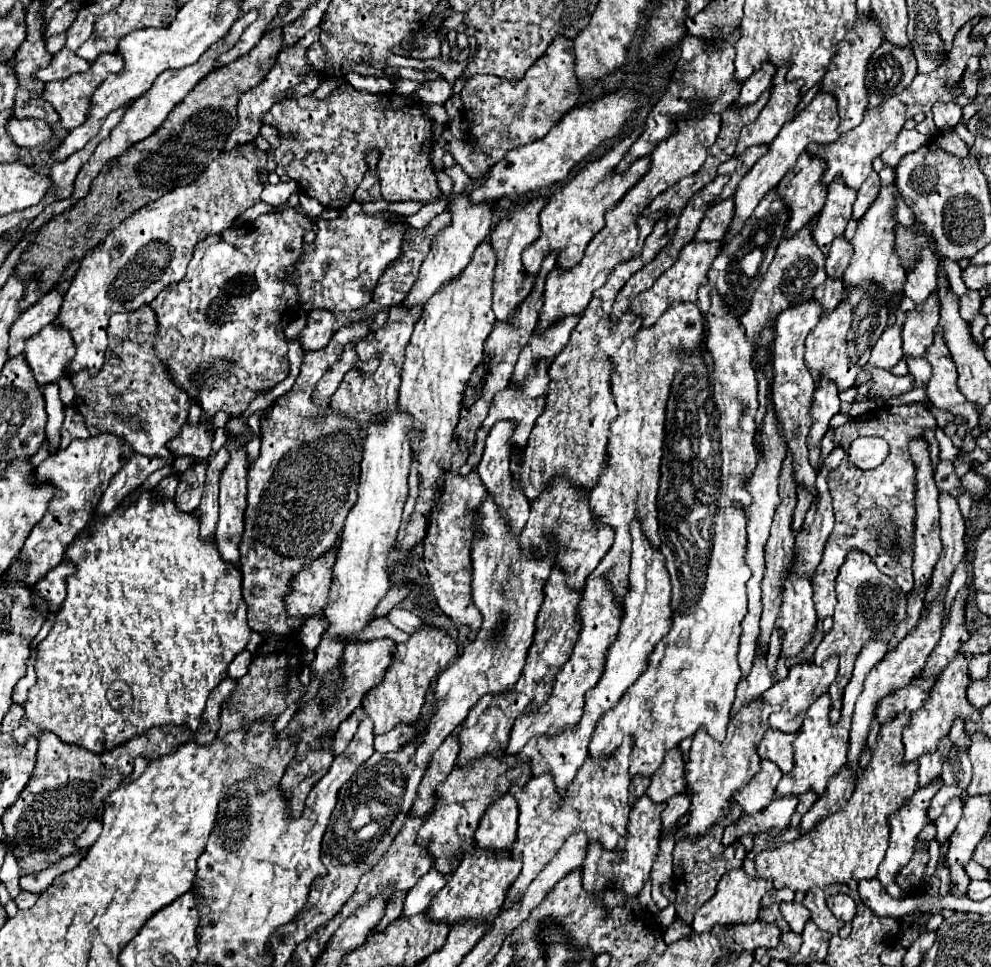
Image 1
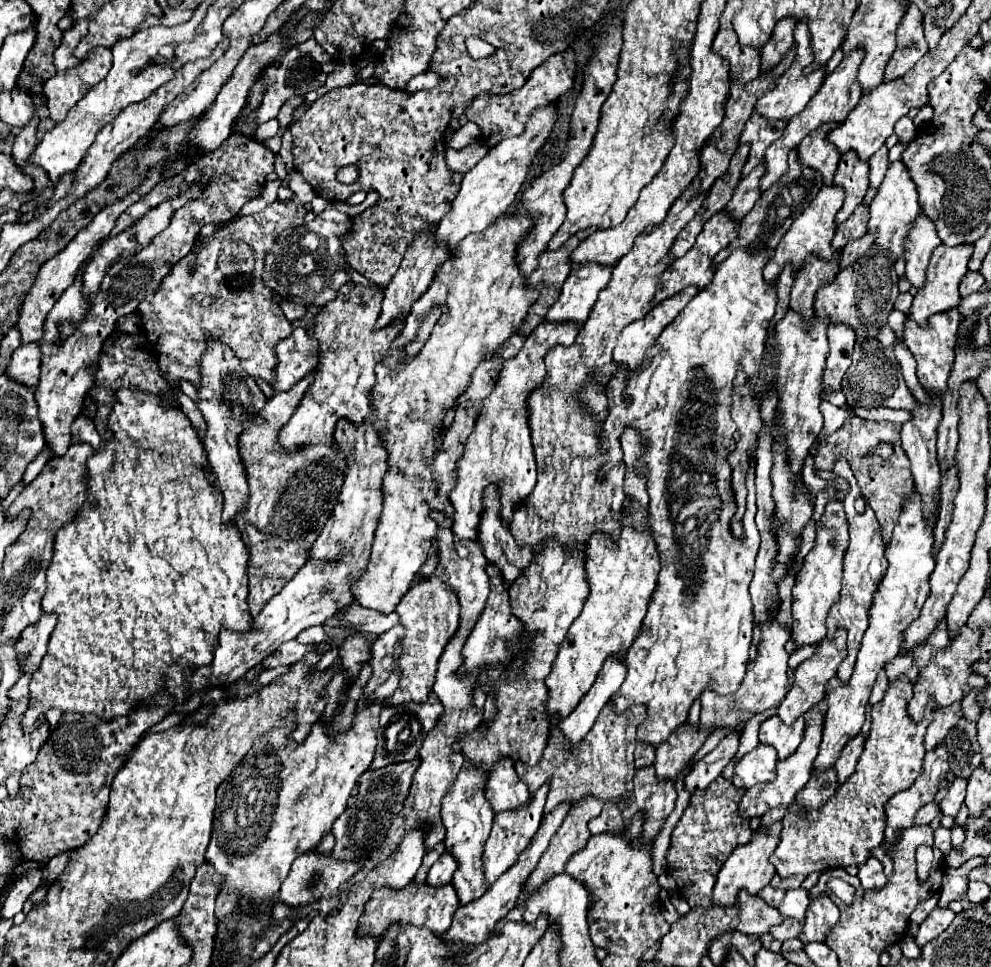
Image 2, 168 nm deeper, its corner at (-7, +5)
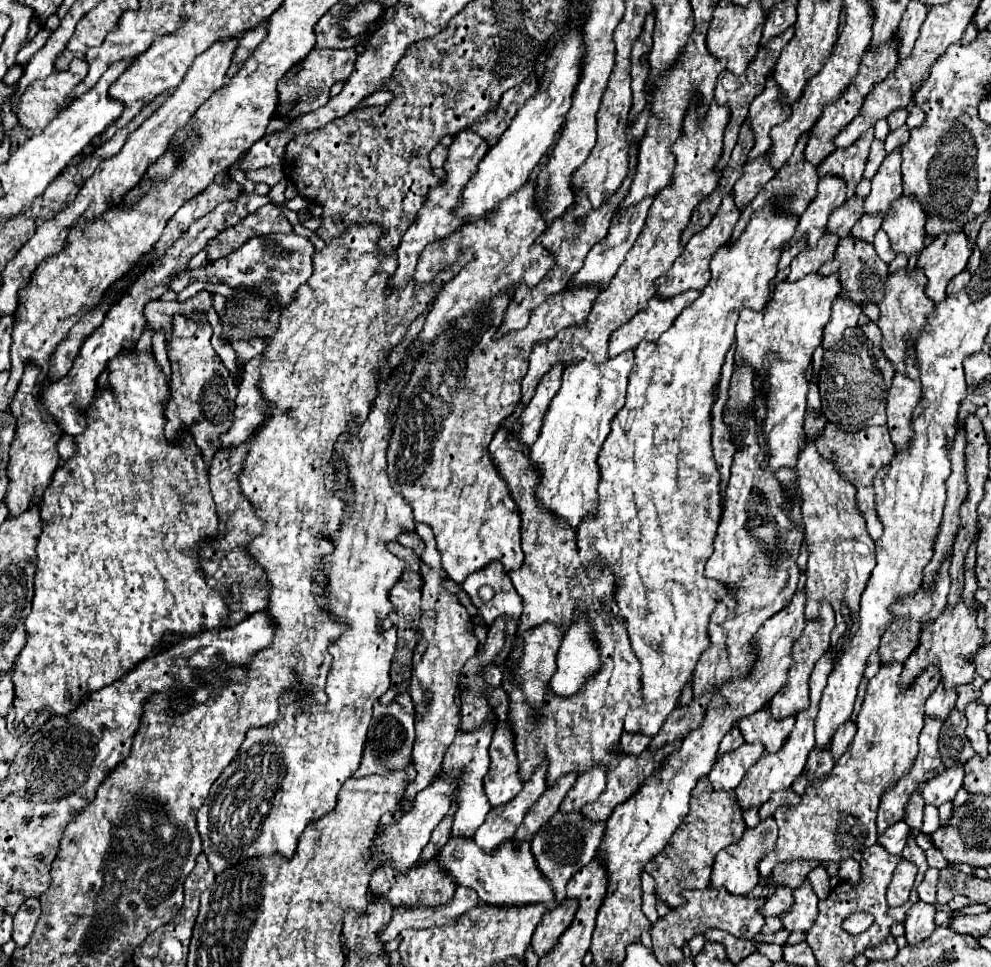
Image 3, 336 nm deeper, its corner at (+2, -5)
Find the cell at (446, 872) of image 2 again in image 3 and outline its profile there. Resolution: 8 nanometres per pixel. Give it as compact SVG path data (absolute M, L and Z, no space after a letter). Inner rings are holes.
M451 836L449 842L441 848L441 866L457 880L457 884L465 888L473 888L481 902L497 904L497 906L517 906L529 902L553 902L553 890L549 888L549 880L537 872L537 864L533 864L533 854L529 842L515 842L513 838L503 842L497 850L485 852L481 850L473 838L469 836Z

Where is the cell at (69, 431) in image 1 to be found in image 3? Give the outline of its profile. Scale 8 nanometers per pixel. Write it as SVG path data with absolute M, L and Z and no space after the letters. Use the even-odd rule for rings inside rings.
M61 436L59 444L57 444L57 450L59 450L59 458L65 462L69 456L73 456L73 450L75 450L73 438L71 436Z

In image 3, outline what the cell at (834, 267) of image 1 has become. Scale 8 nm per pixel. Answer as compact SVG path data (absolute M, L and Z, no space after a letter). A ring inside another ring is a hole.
M851 196L847 198L841 206L837 206L831 216L829 216L829 224L827 230L837 234L839 238L851 232L851 226L863 216L863 198L861 196Z

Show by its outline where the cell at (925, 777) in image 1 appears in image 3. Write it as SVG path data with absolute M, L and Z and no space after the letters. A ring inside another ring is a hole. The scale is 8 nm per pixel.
M939 684L933 696L929 696L925 704L925 712L927 716L937 716L939 720L945 720L945 716L949 716L949 712L953 710L955 700L957 700L957 692L953 688L945 688L943 684Z

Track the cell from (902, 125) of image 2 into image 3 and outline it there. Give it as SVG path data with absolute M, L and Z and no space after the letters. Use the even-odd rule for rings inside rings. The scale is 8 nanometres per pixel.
M897 108L895 112L891 112L889 116L887 116L887 122L889 122L889 126L891 126L891 130L895 130L895 128L899 128L899 126L903 126L905 124L905 120L907 120L907 108Z

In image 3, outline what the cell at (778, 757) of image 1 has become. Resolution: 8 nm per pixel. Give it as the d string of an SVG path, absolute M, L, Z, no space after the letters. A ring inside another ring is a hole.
M763 708L739 722L739 728L745 736L745 742L761 740L767 748L767 752L777 752L781 744L785 742L785 736L793 730L795 716L783 718L783 720L773 720L769 708Z

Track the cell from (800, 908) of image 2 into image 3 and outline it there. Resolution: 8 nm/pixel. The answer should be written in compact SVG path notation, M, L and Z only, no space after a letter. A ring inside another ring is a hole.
M787 884L775 888L775 892L767 898L767 902L759 908L763 916L781 916L793 904L793 894Z

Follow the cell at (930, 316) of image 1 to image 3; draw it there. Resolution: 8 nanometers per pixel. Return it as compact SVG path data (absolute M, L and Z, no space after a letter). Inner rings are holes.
M965 232L939 234L933 244L929 244L921 256L917 266L925 272L929 284L925 294L939 302L945 298L945 288L953 276L957 276L965 266L973 252L973 244L967 240Z

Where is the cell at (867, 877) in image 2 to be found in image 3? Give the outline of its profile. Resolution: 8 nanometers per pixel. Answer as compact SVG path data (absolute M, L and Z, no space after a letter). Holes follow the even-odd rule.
M853 858L841 860L839 862L839 878L841 880L849 880L849 884L855 884L859 880L859 862L855 862Z

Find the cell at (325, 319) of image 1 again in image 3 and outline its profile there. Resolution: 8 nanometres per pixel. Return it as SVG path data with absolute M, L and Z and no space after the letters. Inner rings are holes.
M261 356L253 358L245 366L245 378L239 386L239 394L235 400L235 412L233 412L233 424L227 432L221 434L217 448L237 448L241 446L249 434L265 420L269 414L269 404L261 400L261 394L255 390L257 382L257 368L259 368Z

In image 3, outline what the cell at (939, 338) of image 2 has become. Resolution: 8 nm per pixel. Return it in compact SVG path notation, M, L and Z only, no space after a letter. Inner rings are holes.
M905 266L905 268L897 270L897 272L889 272L889 278L887 278L887 282L885 282L885 286L887 286L887 288L885 288L885 296L883 296L883 300L877 304L877 306L879 306L879 322L877 322L877 326L879 326L881 334L883 334L881 348L883 348L885 356L895 364L895 368L905 368L905 364L903 364L903 358L905 358L905 340L903 340L903 338L909 338L909 340L913 340L913 344L915 344L917 336L921 334L921 328L925 326L925 320L927 320L929 312L933 312L933 300L929 300L929 298L925 296L925 284L927 284L925 274L921 274L919 268L909 268L909 266Z

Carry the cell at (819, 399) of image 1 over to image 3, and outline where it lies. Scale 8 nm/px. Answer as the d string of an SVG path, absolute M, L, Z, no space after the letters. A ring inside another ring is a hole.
M837 296L837 300L833 302L833 308L831 308L831 318L825 326L823 346L835 346L837 340L843 338L845 328L857 326L859 314L861 314L861 308L857 306L857 302L849 300L845 296Z

